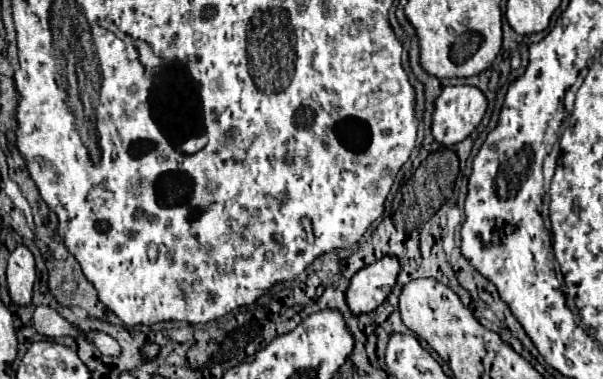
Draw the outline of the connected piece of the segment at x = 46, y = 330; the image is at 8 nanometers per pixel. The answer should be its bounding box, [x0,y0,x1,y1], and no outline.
[34,306,78,338]

